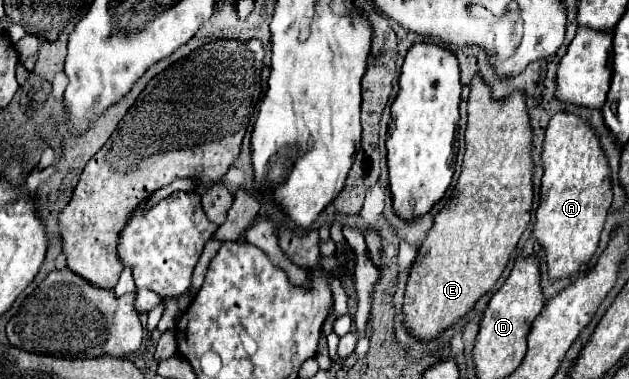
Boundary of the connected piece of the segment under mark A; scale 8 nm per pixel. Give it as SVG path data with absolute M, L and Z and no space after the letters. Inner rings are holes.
M557 113L549 121L543 141L541 163L541 193L531 237L545 251L549 281L557 281L579 275L597 251L605 215L613 199L609 183L609 165L599 147L599 139L587 127L587 123L567 113Z

